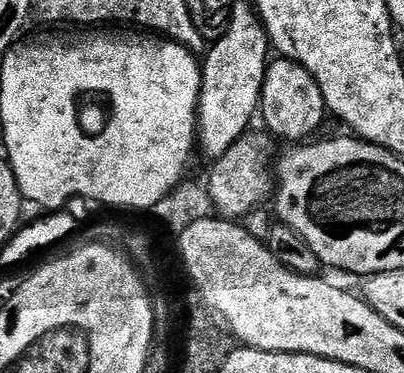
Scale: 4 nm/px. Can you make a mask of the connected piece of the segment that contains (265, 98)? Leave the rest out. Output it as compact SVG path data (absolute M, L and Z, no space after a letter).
M276 57L268 64L268 71L264 75L264 84L262 85L262 93L260 94L259 118L264 118L264 123L269 132L277 140L280 139L300 139L296 141L308 141L313 138L312 135L324 123L324 115L326 116L326 108L324 98L322 97L322 89L318 89L318 81L314 81L314 77L302 65L298 65L292 59Z

